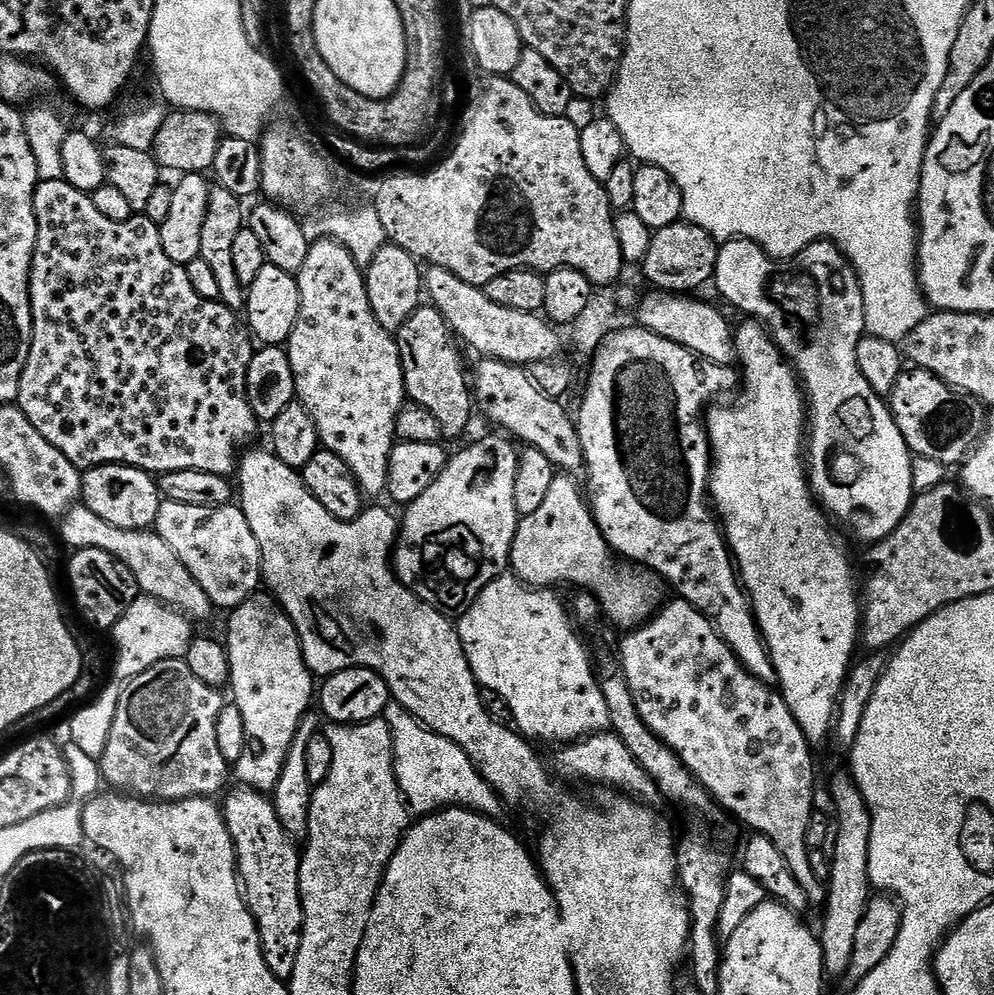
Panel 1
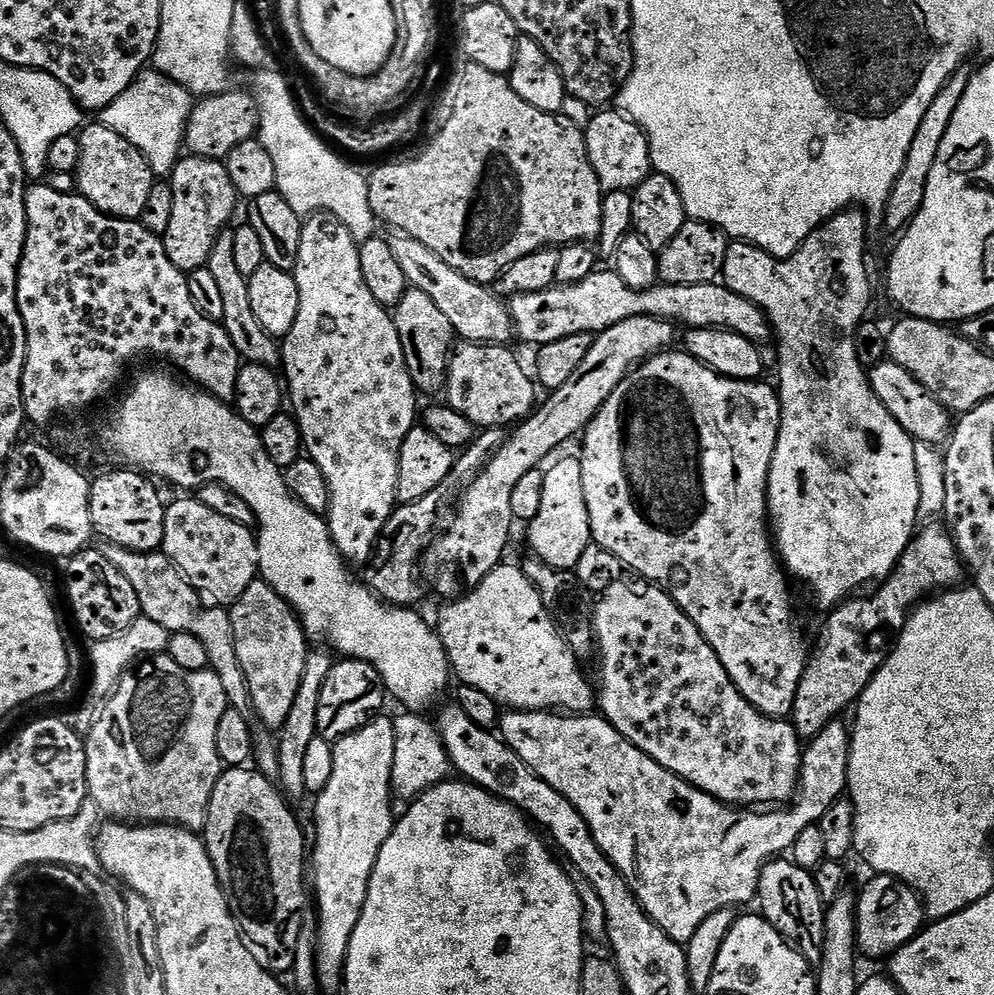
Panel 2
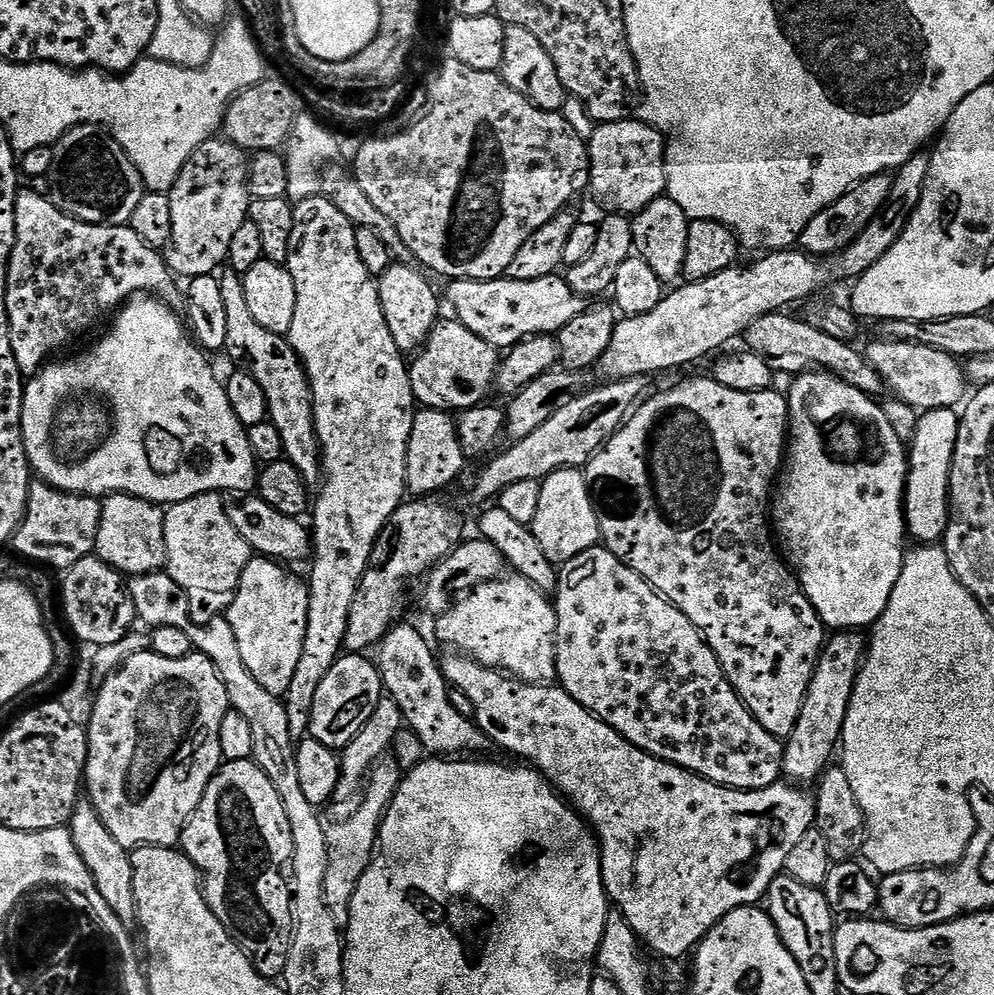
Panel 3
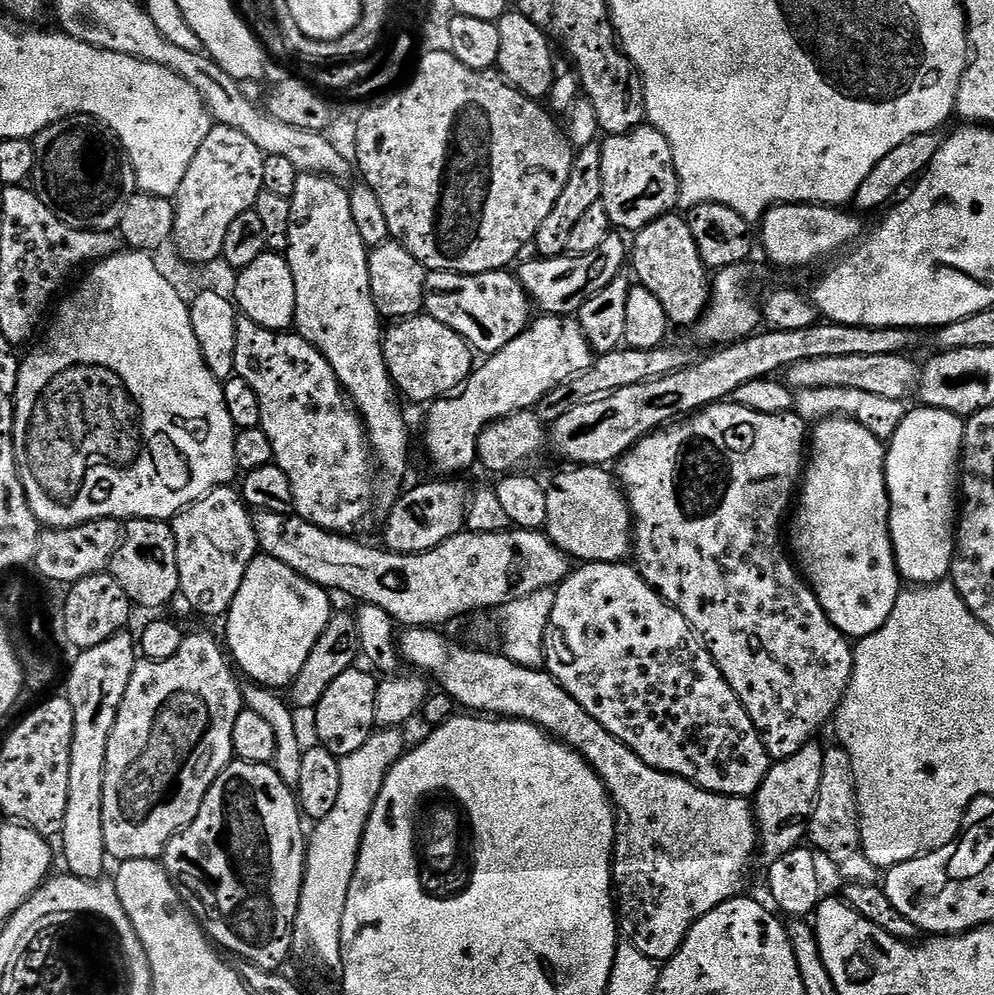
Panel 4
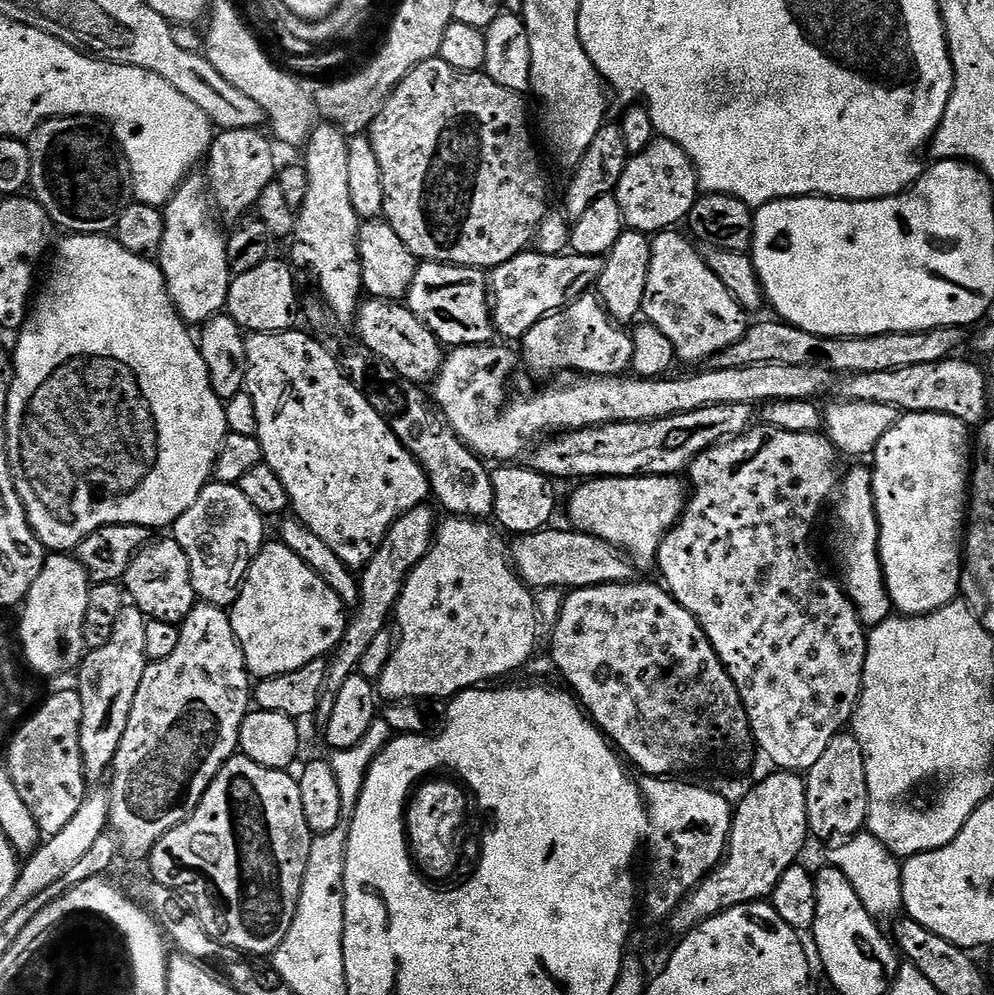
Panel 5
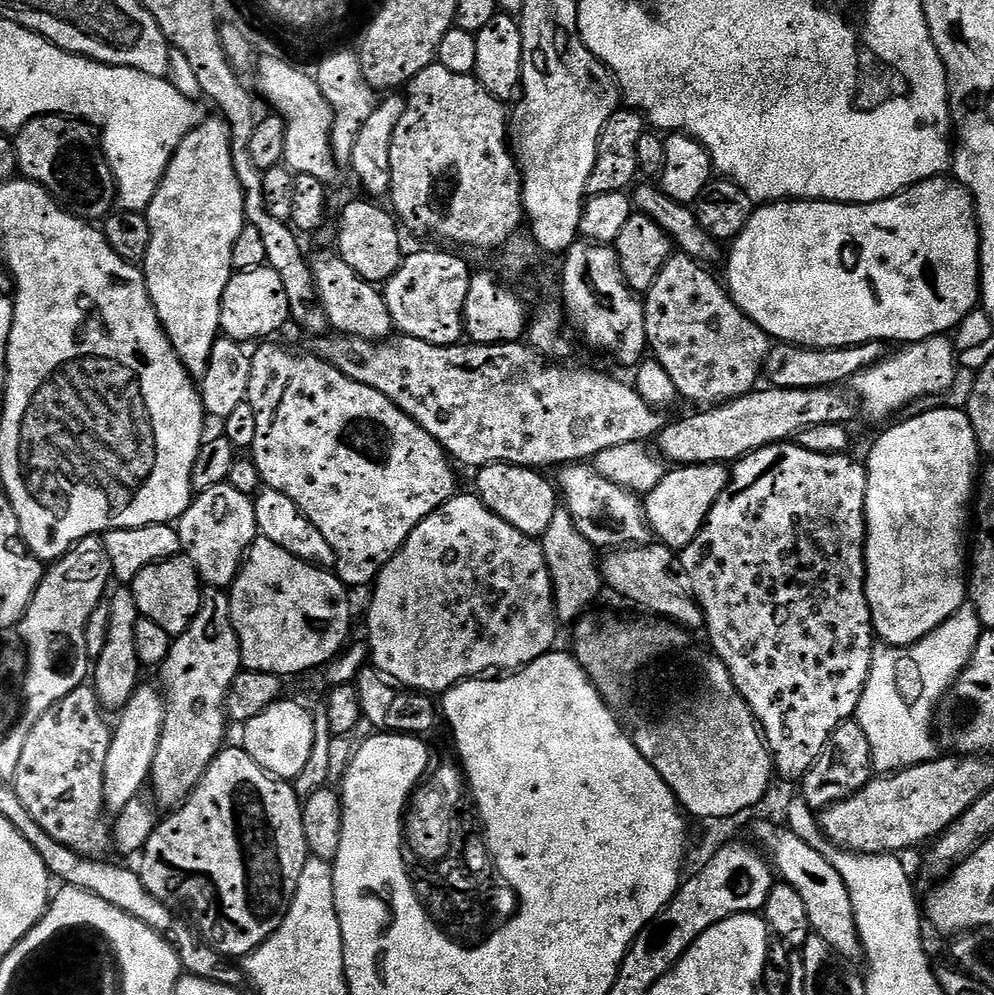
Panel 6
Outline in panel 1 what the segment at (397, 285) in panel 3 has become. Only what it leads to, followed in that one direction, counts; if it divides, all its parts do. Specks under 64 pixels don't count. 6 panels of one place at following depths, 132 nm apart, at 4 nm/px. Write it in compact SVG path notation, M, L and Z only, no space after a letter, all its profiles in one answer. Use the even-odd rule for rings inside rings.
M431 306L416 308L394 335L400 351L407 399L430 410L445 437L462 435L472 420L472 412L474 416L474 401L466 368L464 372L460 352L456 349L457 341L444 315Z

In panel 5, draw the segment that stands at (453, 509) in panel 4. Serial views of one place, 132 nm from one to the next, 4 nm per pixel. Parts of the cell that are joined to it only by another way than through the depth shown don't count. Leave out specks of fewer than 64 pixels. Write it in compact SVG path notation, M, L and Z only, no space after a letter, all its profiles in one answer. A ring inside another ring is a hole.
M427 503L419 504L399 516L390 526L388 533L382 537L382 546L378 546L374 558L370 558L370 562L359 573L360 600L348 616L344 636L328 660L328 677L322 686L318 710L314 717L315 723L318 722L317 725L327 724L330 713L334 710L334 701L338 699L338 693L346 683L346 678L357 675L362 662L362 653L370 646L370 642L374 642L374 638L378 638L380 632L389 627L390 617L395 613L405 580L432 547L438 519L436 520L435 514L428 507Z

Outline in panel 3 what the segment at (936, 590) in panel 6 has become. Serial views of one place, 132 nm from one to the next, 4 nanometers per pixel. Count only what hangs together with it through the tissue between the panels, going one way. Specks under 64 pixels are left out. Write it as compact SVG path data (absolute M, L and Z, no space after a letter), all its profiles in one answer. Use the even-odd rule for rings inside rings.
M935 408L924 412L910 441L908 485L904 487L904 523L909 537L924 544L943 541L950 515L950 474L958 442L961 413L956 408Z

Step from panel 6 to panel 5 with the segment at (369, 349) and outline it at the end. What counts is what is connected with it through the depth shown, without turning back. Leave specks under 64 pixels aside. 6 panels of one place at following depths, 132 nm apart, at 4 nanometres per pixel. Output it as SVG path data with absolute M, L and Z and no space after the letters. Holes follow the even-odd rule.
M491 343L452 348L445 355L439 374L430 384L431 399L456 437L471 452L488 462L515 461L512 459L524 447L527 449L545 434L576 432L579 428L598 428L601 424L661 420L674 414L690 414L706 406L763 406L773 400L812 400L822 395L831 386L832 380L834 384L833 373L818 366L782 366L778 362L766 362L741 368L708 366L705 372L692 372L689 376L672 374L655 380L633 378L628 374L580 376L573 379L576 380L573 384L544 388L525 400L512 400L504 404L508 400L508 379L516 364L518 368L518 356L508 348L496 347L495 343Z

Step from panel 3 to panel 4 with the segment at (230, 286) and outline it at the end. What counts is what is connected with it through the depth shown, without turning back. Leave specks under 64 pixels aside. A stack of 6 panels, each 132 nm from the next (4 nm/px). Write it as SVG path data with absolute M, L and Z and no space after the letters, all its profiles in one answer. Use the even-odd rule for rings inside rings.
M240 316L234 362L235 375L246 378L254 394L258 394L258 406L262 406L259 428L274 446L274 462L284 471L286 478L290 478L295 515L327 532L351 533L351 528L358 527L372 508L374 457L360 413L350 403L328 359L299 334L271 332L250 318Z

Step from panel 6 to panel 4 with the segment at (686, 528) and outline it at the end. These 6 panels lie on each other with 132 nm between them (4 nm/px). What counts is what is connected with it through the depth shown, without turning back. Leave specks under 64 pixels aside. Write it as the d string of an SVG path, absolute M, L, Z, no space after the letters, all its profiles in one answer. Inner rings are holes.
M576 466L568 471L572 472L562 473L548 488L546 534L573 561L627 561L634 548L634 519L613 473L600 466Z

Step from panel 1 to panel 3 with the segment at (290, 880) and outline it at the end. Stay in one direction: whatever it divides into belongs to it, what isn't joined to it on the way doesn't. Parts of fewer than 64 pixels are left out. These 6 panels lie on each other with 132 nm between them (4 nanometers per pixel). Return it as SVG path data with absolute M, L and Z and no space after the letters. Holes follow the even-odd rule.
M229 760L221 763L220 771L210 782L210 786L206 786L206 794L202 794L202 802L198 806L198 810L194 810L194 814L188 819L184 833L180 836L179 847L184 855L190 858L193 866L202 873L204 901L210 906L210 910L218 918L218 922L222 922L224 929L232 935L238 947L248 955L250 962L256 967L256 971L269 978L283 977L294 931L292 926L292 889L289 877L286 875L286 869L292 863L294 838L290 838L290 821L286 819L286 809L282 807L282 798L278 798L278 790L274 790L274 782L270 782L270 778L266 778L266 774L262 774L262 770L256 765L255 760Z

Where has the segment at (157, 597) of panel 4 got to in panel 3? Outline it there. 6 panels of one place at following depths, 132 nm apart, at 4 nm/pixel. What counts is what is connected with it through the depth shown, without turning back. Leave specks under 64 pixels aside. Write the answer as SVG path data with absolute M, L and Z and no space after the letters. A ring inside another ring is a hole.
M115 492L112 496L103 497L100 509L102 510L102 518L100 519L94 553L99 560L106 562L111 568L128 578L150 575L152 572L161 571L167 565L165 509L161 505L152 504L149 500L143 500L125 492Z

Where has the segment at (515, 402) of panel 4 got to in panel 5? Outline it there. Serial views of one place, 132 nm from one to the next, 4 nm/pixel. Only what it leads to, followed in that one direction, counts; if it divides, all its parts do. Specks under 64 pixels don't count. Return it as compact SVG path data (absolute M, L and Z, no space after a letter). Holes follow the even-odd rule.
M585 294L571 304L544 316L522 338L522 364L536 376L555 372L576 372L580 376L622 376L631 369L634 358L632 333L615 323L595 294Z

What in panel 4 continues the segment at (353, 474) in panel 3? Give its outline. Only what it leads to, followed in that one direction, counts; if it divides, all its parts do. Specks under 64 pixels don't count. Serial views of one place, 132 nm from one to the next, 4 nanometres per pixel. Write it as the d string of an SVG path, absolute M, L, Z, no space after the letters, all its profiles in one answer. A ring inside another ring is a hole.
M313 172L303 173L294 186L286 253L288 265L294 274L296 291L294 328L302 339L314 345L330 362L349 401L360 413L375 463L379 467L381 464L388 476L404 476L408 472L408 424L404 421L404 412L400 409L402 400L384 357L386 328L378 306L374 306L374 294L370 290L370 249L362 242L362 234L358 234L358 225L350 214L349 189L344 187L341 181L334 180L331 176L319 176Z

